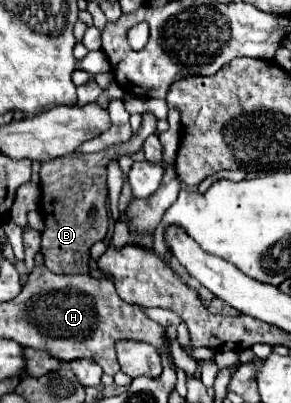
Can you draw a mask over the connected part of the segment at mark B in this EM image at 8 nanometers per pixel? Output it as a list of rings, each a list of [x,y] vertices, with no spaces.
[[[146,113],[140,129],[122,145],[106,149],[106,153],[88,153],[86,163],[42,163],[40,169],[40,187],[42,187],[42,205],[40,213],[44,217],[46,229],[42,233],[42,255],[44,265],[54,273],[88,273],[90,247],[96,241],[102,241],[108,231],[108,163],[120,159],[122,155],[132,155],[142,149],[142,143],[148,135],[156,131],[154,115]]]

